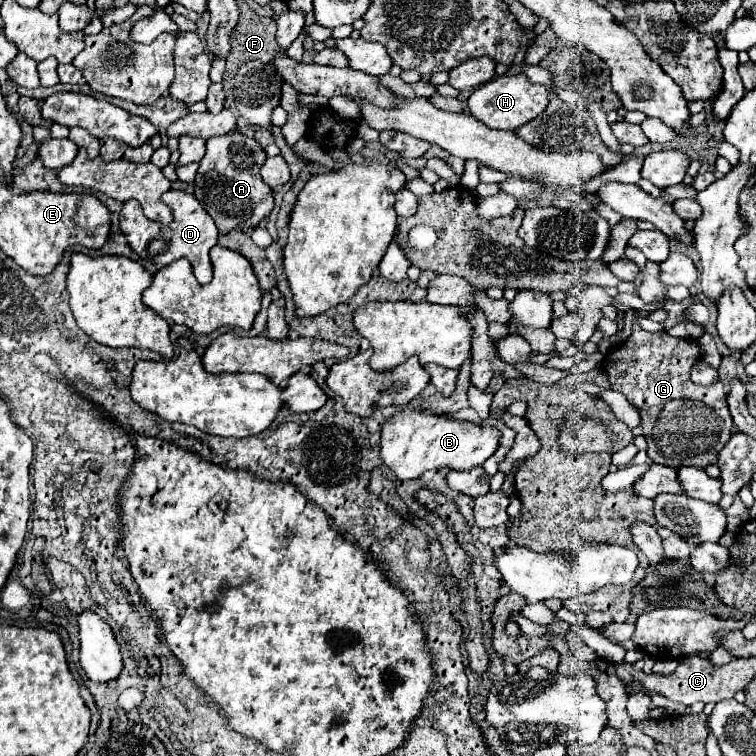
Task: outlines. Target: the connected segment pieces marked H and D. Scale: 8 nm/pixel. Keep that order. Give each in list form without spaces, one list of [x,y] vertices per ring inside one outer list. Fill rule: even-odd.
[[[504,74],[478,86],[468,98],[468,110],[474,118],[494,130],[518,130],[546,110],[550,102],[548,96],[550,92],[544,86],[530,82],[524,74]]]
[[[168,190],[166,194],[162,194],[162,200],[172,208],[172,214],[174,214],[174,220],[168,226],[148,220],[142,214],[138,200],[128,200],[120,212],[122,234],[126,236],[130,248],[142,260],[152,262],[156,266],[168,266],[170,262],[174,262],[178,258],[188,258],[198,282],[208,284],[212,280],[212,262],[210,262],[208,252],[212,246],[216,246],[216,240],[218,240],[218,228],[216,228],[214,220],[204,212],[200,202],[188,192]]]

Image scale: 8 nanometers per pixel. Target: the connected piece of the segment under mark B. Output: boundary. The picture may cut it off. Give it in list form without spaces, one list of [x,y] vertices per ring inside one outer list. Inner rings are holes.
[[[404,408],[402,412],[396,412],[392,418],[388,418],[384,424],[380,456],[384,464],[396,472],[400,480],[420,478],[426,470],[440,470],[448,466],[452,468],[446,476],[448,486],[456,492],[464,492],[476,498],[478,494],[488,492],[490,476],[484,472],[482,464],[496,452],[498,442],[500,430],[494,426],[456,422],[446,416],[438,416],[426,408]]]

